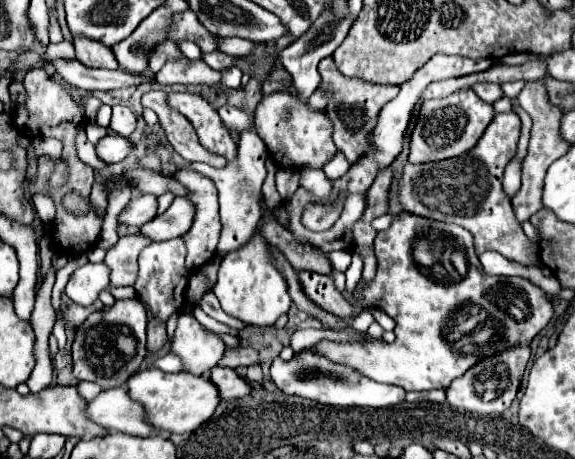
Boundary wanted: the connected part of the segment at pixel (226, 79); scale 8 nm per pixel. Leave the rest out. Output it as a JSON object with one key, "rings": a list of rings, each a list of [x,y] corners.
{"rings":[[[231,67],[221,71],[222,80],[221,85],[232,89],[238,89],[241,87],[242,71],[238,67]]]}

